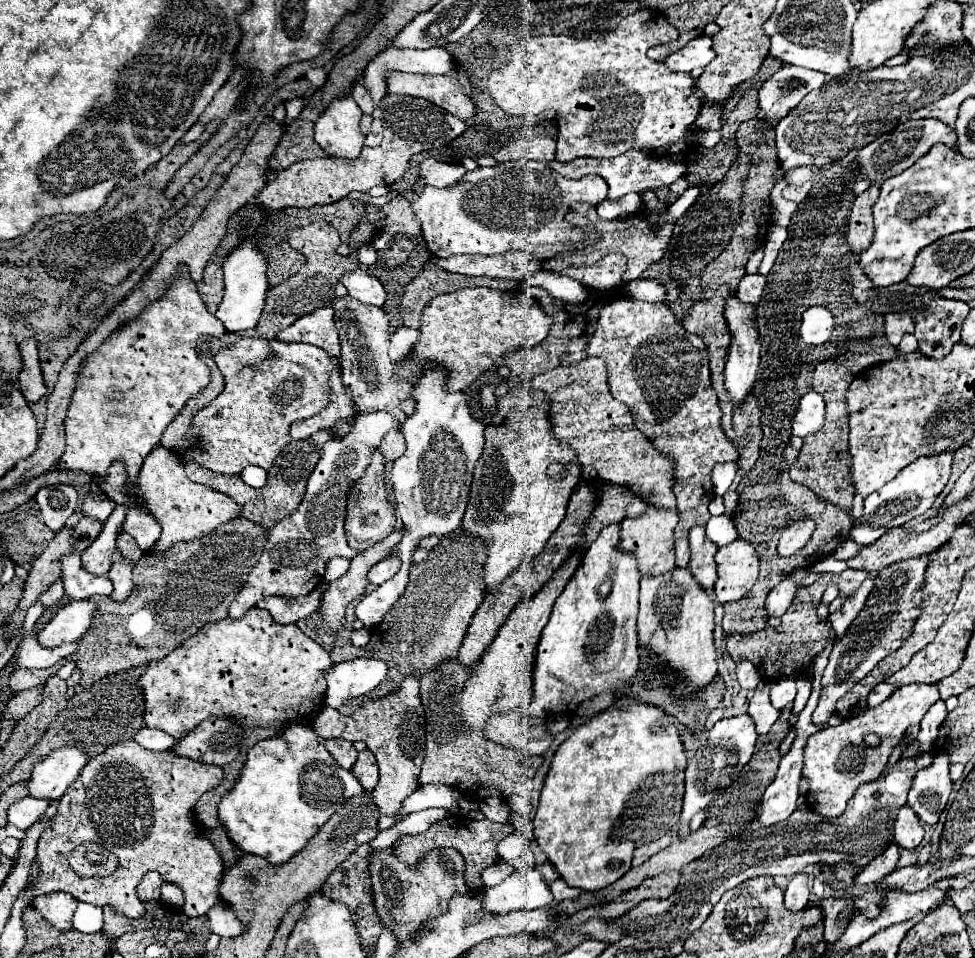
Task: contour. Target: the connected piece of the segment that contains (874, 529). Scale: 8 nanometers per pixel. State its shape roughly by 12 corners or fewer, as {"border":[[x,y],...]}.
{"border":[[954,451],[918,457],[864,499],[848,539],[872,545],[926,513]]}

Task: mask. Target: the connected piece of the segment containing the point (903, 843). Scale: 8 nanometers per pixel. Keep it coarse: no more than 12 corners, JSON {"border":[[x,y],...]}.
{"border":[[908,805],[894,825],[896,845],[914,849],[924,839],[924,827]]}

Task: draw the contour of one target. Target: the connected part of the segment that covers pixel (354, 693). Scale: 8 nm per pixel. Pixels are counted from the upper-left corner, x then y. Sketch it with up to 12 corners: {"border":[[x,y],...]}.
{"border":[[352,659],[326,675],[326,705],[370,693],[384,677],[380,659]]}

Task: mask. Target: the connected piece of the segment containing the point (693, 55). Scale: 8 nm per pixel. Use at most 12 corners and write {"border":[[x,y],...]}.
{"border":[[702,35],[672,53],[672,71],[706,67],[714,59],[712,39]]}

